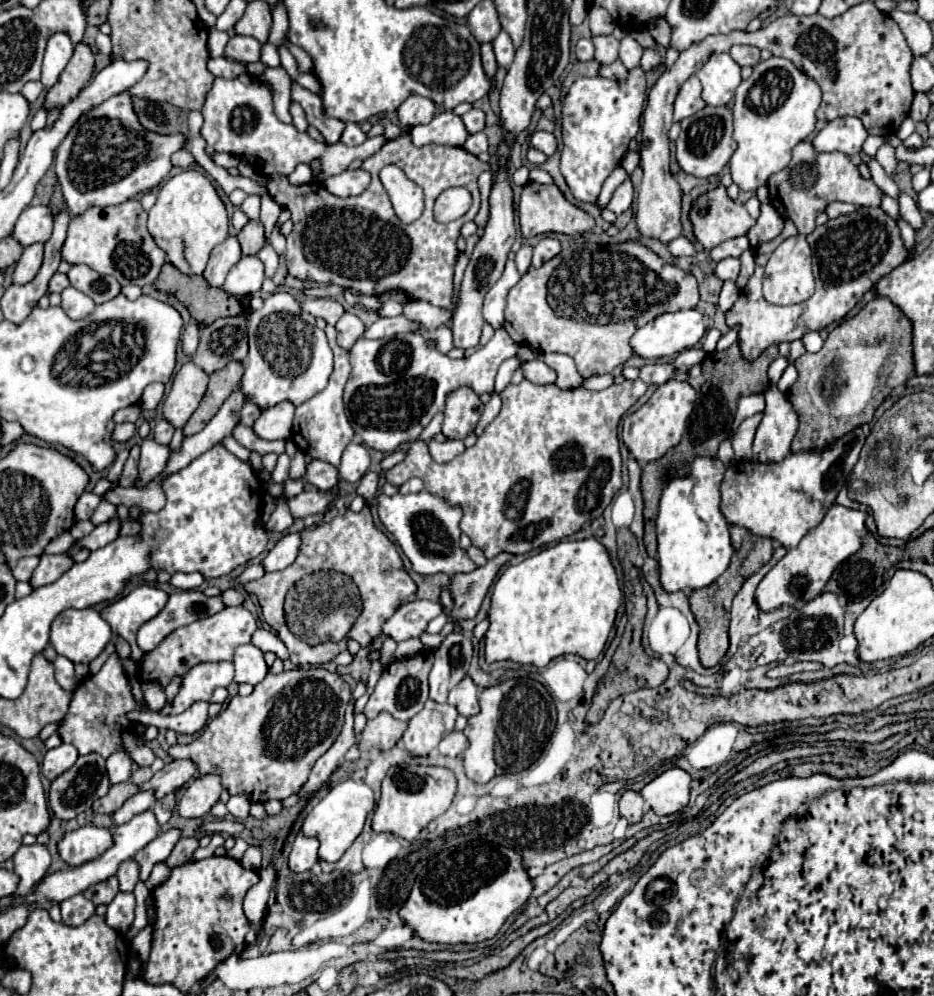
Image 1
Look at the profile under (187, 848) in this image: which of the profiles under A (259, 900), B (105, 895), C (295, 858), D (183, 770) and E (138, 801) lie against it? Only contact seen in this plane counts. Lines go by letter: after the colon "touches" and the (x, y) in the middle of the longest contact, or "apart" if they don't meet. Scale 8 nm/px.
A: apart
B: apart
C: apart
D: apart
E: apart

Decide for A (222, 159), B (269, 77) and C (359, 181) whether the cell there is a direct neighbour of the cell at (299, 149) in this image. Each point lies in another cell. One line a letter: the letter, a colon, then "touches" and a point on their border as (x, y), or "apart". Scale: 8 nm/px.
A: touches (226, 152)
B: touches (272, 102)
C: touches (335, 174)

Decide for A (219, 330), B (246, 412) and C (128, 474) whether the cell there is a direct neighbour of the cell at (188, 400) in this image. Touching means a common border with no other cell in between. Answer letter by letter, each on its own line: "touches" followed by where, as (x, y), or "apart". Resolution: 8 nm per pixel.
A: touches (199, 367)
B: apart
C: apart

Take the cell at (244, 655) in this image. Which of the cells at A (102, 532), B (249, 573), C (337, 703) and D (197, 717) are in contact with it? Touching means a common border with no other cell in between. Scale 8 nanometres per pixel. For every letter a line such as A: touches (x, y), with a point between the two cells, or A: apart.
A: apart
B: apart
C: touches (263, 679)
D: apart

